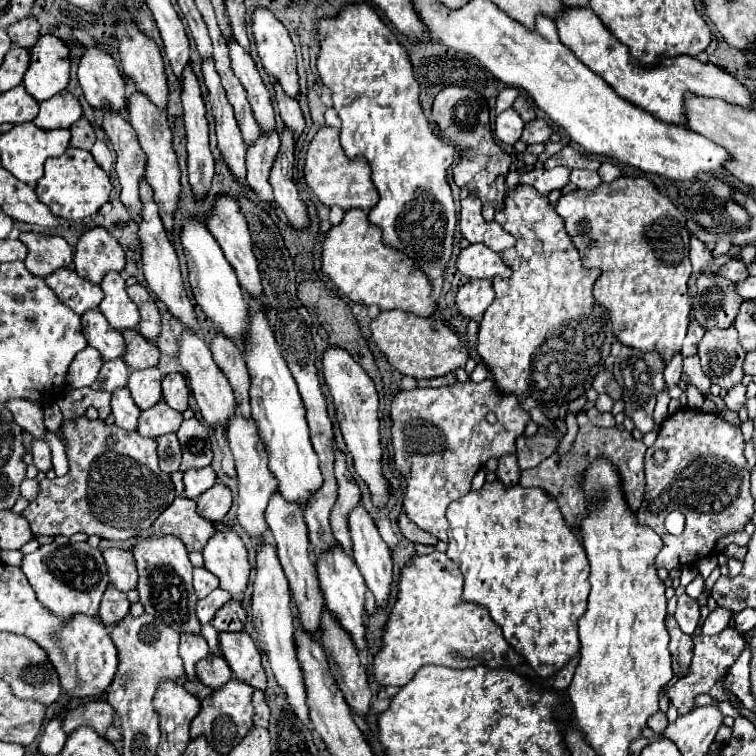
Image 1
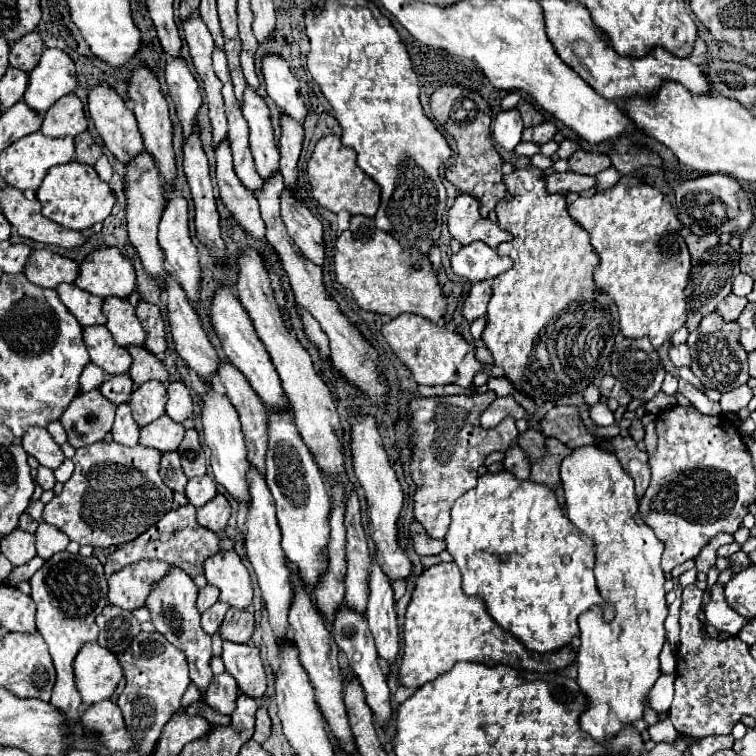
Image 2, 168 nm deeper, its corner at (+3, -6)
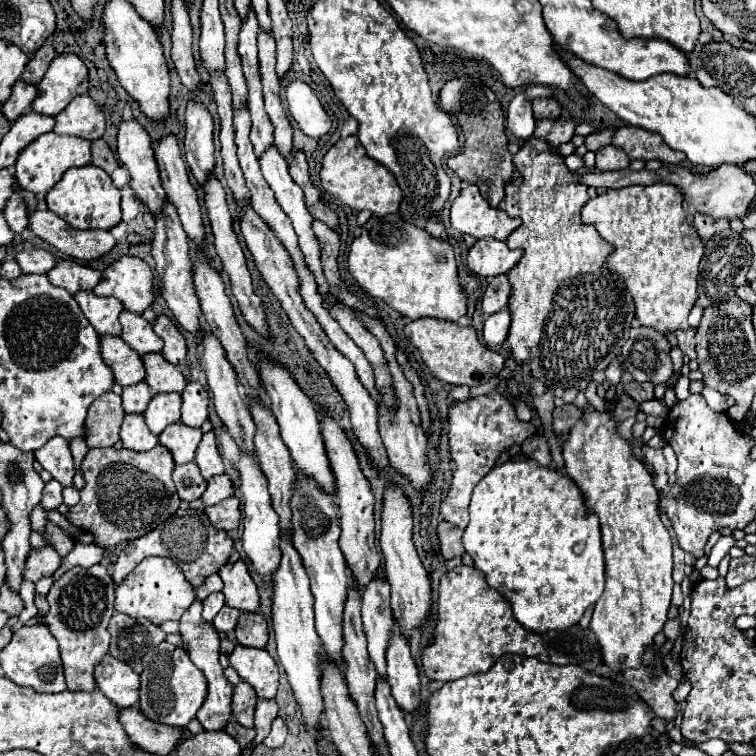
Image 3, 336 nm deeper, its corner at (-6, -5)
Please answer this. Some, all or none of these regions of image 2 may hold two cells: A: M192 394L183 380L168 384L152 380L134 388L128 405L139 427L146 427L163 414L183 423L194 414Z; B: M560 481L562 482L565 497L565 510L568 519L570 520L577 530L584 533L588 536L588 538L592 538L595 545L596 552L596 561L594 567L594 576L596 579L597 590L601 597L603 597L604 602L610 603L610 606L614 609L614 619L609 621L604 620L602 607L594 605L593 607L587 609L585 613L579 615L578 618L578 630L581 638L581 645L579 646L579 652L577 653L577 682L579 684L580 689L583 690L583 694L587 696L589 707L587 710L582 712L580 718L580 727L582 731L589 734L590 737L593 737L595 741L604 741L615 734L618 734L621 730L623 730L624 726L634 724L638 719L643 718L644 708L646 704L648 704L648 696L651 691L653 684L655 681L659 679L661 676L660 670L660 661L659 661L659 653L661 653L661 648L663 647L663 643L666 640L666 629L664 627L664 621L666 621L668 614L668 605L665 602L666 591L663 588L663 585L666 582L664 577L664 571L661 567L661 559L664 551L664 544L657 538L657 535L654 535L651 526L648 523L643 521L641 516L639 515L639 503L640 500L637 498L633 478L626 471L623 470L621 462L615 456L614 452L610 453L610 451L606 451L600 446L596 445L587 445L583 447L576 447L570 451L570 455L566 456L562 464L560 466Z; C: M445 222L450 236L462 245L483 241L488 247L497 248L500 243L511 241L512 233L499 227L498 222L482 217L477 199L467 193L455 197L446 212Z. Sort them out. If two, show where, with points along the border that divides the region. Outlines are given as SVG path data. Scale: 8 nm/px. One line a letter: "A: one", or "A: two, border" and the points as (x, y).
A: two, border (166, 384), (167, 399), (166, 413)
B: one
C: one

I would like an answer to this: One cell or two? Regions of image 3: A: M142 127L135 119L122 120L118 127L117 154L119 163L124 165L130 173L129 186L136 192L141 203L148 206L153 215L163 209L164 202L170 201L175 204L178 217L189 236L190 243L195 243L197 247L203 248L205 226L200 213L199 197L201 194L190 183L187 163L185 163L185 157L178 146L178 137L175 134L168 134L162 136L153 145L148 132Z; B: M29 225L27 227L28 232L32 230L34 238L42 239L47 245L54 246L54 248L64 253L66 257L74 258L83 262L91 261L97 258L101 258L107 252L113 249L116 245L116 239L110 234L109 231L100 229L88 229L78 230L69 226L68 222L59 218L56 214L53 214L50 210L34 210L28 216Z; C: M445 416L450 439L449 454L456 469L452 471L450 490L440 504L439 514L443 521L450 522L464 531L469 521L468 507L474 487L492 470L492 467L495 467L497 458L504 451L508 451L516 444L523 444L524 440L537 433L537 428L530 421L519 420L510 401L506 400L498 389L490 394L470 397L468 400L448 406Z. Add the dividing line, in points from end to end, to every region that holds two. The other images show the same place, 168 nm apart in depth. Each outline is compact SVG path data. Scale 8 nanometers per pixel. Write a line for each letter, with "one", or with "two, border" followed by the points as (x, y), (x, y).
A: two, border (153, 145), (155, 164), (167, 200)
B: one
C: one

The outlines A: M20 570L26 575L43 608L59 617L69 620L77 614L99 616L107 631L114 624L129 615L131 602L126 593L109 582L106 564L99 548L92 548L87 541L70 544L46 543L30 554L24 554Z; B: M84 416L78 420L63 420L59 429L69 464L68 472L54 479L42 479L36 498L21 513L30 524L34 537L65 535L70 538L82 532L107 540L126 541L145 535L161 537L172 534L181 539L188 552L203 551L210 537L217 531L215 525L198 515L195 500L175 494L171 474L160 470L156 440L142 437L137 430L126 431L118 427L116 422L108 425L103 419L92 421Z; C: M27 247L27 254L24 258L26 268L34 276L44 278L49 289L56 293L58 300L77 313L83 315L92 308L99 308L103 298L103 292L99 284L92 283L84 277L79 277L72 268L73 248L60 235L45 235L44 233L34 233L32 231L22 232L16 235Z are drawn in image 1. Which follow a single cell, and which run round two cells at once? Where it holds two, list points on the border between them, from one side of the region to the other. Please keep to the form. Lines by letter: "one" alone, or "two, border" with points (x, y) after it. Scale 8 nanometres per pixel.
A: two, border (109, 582), (102, 593), (97, 615)
B: two, border (176, 495), (153, 521), (150, 528), (152, 534)
C: two, border (71, 267), (56, 268), (43, 277)

